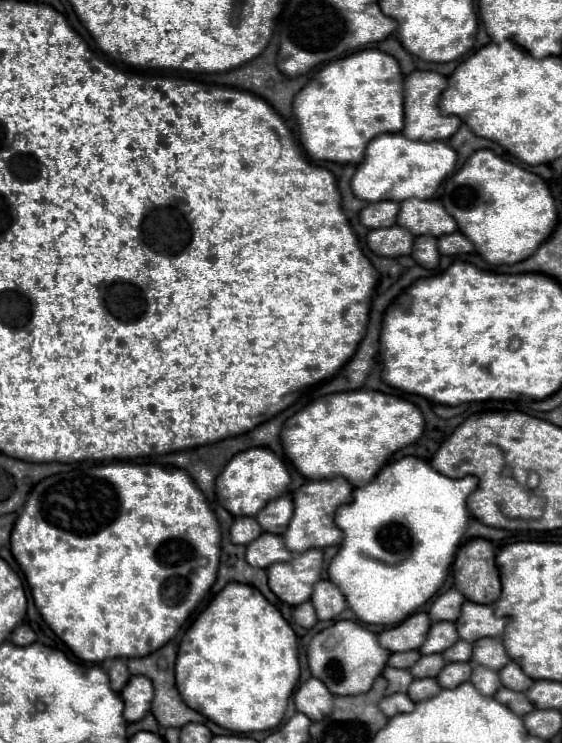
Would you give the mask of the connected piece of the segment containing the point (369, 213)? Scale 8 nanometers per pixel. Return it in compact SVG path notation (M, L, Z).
M378 201L378 203L370 203L360 211L360 223L364 227L370 229L378 229L378 227L390 227L396 223L396 215L398 215L400 205L394 201Z

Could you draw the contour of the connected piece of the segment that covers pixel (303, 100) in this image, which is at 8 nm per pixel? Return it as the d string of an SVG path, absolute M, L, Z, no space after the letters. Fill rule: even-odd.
M362 49L342 59L324 65L294 97L294 115L298 119L300 143L314 161L354 163L358 165L364 157L364 149L378 133L398 133L404 125L404 103L402 103L402 73L398 61L378 49Z

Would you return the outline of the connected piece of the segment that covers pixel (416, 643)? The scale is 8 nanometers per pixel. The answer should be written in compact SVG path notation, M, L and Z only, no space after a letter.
M414 613L406 621L398 623L396 627L384 629L380 637L380 645L388 649L390 653L396 651L412 651L420 649L422 641L426 639L426 633L430 629L430 619L426 613Z

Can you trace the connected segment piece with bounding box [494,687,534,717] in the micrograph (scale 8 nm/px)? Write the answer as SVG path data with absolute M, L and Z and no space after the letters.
M506 687L498 689L498 693L494 695L494 699L500 701L502 705L506 705L508 709L512 709L520 717L526 715L526 713L530 713L534 709L532 703L528 701L528 697L524 693L518 693L518 691L512 691L512 689L506 689Z

